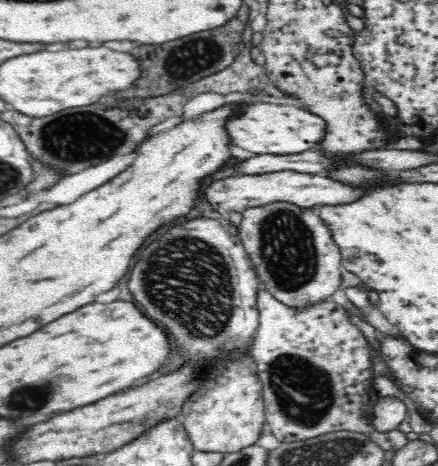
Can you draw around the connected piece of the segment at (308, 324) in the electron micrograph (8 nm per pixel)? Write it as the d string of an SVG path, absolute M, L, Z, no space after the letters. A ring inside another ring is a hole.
M256 290L256 306L260 312L260 324L252 340L250 358L256 362L256 372L262 382L266 402L266 424L278 442L302 442L334 432L356 432L368 436L382 450L406 448L410 438L398 428L380 432L372 424L372 408L380 400L372 386L376 378L372 346L366 336L350 322L346 310L336 302L320 302L304 310L292 310L278 302L272 292Z

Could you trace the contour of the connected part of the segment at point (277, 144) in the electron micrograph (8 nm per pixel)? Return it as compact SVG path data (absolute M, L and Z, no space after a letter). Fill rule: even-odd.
M250 100L244 110L246 112L242 112L242 116L236 116L230 124L226 124L226 130L236 146L254 154L300 154L316 148L326 136L326 120L304 108Z

